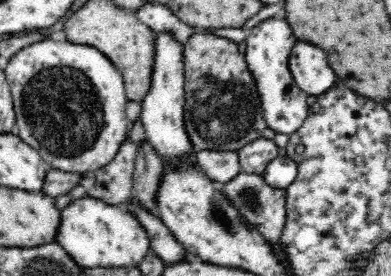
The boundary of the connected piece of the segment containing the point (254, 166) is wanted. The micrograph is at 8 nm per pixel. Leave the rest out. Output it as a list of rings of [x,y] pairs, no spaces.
[[[259,138],[238,149],[240,171],[262,175],[264,169],[277,157],[277,146],[273,140]]]

